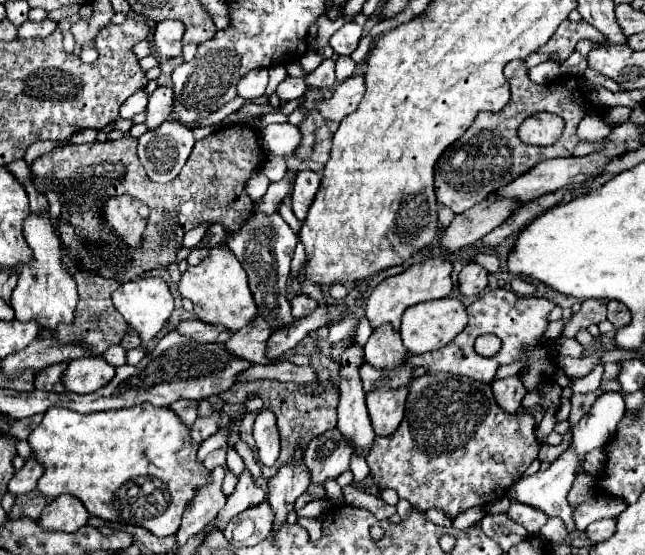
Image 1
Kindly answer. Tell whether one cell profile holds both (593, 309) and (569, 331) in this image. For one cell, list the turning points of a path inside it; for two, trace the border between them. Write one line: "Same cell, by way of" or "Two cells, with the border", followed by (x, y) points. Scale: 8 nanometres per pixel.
Same cell, by way of (582, 317)

